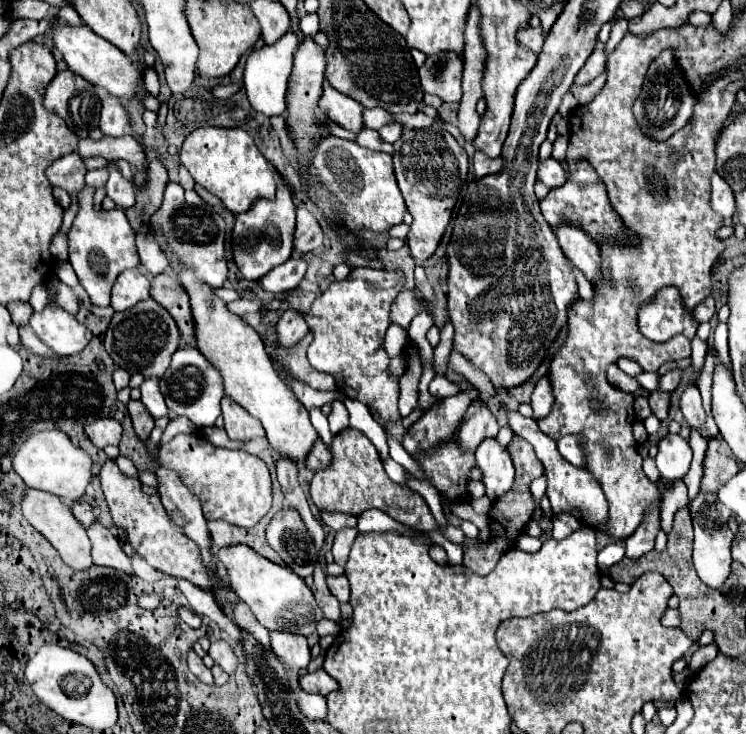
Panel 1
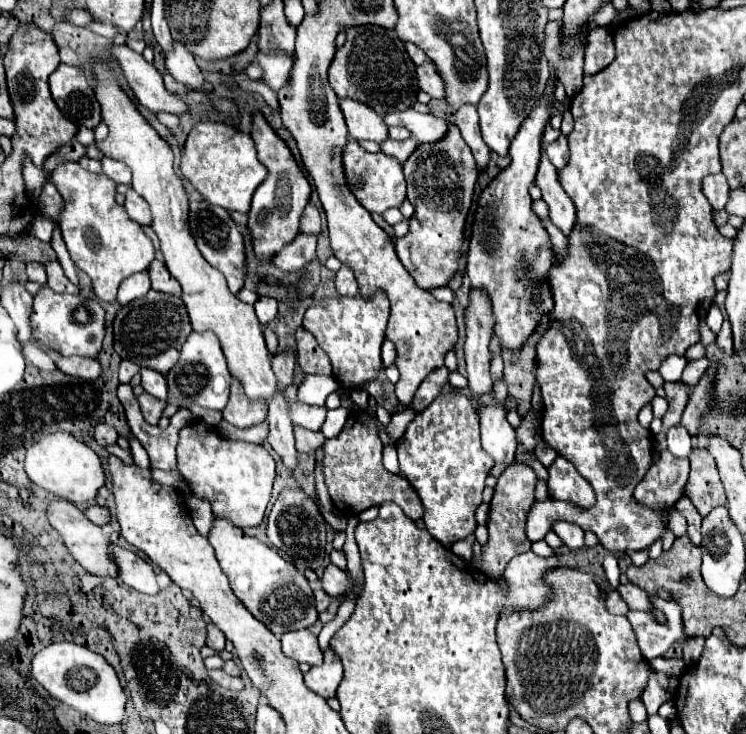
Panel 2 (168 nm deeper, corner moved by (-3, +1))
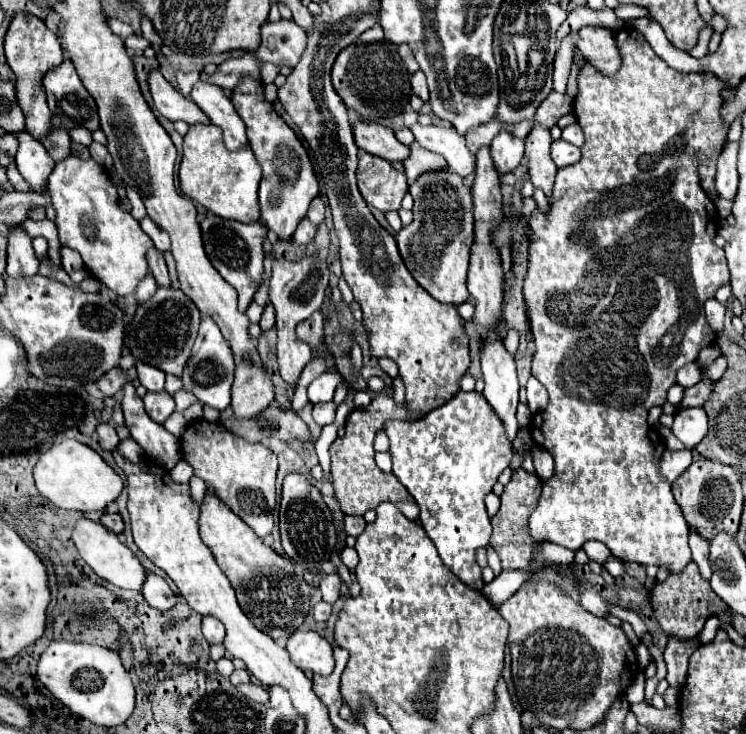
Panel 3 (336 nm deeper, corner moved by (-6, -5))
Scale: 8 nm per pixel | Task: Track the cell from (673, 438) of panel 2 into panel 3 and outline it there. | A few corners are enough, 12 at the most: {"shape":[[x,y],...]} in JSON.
{"shape":[[678,408],[672,432],[694,448],[708,432],[700,408]]}

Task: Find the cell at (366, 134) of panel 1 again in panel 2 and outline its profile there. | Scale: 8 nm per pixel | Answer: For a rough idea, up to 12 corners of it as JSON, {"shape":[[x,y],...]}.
{"shape":[[407,138],[403,142],[385,140],[381,152],[405,162],[419,146],[419,140]]}

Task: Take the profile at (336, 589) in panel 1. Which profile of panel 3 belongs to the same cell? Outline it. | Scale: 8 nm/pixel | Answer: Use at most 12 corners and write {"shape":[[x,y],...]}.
{"shape":[[328,574],[320,582],[322,600],[334,604],[340,598],[342,580]]}

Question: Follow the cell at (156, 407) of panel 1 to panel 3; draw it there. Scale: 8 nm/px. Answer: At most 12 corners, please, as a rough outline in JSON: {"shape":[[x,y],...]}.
{"shape":[[136,362],[138,380],[150,392],[164,390],[164,374]]}

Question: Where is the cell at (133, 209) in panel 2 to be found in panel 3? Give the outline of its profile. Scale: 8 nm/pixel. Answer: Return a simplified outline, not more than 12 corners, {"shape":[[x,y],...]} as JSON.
{"shape":[[150,218],[140,220],[142,230],[162,252],[170,250],[170,236]]}

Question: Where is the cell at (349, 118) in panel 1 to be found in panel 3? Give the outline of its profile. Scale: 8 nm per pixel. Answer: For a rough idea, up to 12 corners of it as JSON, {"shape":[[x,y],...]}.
{"shape":[[352,124],[356,146],[388,162],[410,148],[382,124]]}

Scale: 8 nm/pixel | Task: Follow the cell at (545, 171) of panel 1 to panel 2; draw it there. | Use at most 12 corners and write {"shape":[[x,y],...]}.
{"shape":[[559,136],[545,146],[549,162],[561,170],[569,160],[567,138]]}

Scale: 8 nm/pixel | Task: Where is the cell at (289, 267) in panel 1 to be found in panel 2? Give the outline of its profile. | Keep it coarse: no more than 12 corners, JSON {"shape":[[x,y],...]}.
{"shape":[[317,236],[297,238],[273,258],[281,272],[303,270],[317,258]]}

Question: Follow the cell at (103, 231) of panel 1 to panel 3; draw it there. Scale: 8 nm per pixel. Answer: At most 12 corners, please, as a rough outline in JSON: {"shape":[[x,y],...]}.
{"shape":[[92,158],[54,164],[60,242],[118,296],[152,242]]}

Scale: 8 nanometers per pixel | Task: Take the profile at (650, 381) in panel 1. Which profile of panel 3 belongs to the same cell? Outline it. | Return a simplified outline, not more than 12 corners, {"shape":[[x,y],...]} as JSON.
{"shape":[[696,362],[678,370],[678,384],[684,388],[702,380]]}

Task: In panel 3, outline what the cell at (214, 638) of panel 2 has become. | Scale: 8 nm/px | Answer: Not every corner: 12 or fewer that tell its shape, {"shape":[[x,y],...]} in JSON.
{"shape":[[202,618],[202,634],[210,644],[224,640],[224,626],[218,618]]}

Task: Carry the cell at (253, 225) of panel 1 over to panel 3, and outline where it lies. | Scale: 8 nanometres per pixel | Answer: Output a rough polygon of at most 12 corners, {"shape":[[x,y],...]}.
{"shape":[[260,80],[232,90],[262,168],[260,222],[290,238],[320,192]]}

